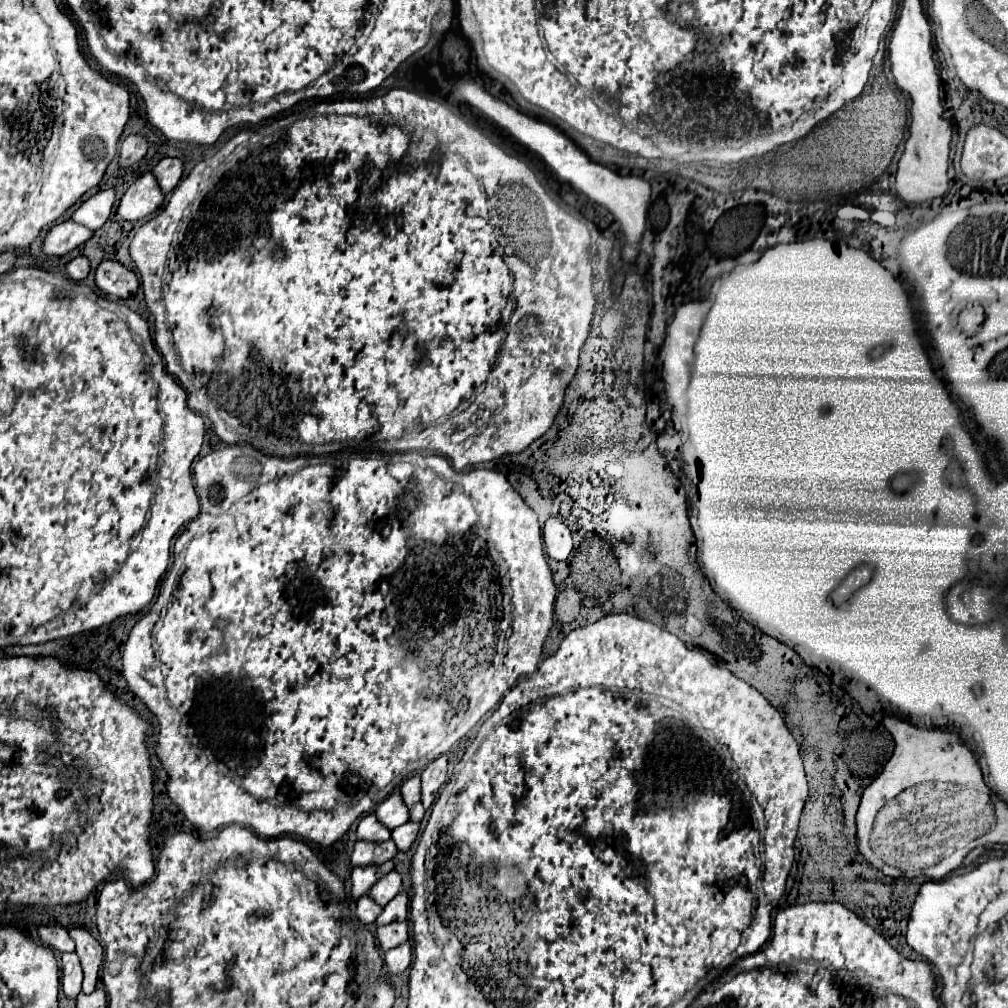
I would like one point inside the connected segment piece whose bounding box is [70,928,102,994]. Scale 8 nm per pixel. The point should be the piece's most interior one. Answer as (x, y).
(89, 951)

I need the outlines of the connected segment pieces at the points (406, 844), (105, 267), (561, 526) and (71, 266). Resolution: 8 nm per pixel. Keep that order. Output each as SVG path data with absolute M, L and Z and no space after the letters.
M406 822L404 826L392 830L392 840L396 842L400 852L406 852L412 846L412 842L418 836L418 830L420 830L420 824L414 824L414 822Z
M104 260L94 272L96 286L114 298L128 298L138 290L138 278L132 270L114 260Z
M550 516L542 530L546 554L554 560L566 560L574 548L572 530L558 516Z
M76 256L74 260L70 260L68 264L66 264L66 272L68 272L68 276L72 278L72 280L84 280L86 276L88 276L88 272L90 272L90 262L84 258L84 256Z

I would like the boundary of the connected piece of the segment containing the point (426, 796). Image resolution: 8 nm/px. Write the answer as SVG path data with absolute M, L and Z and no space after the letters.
M440 756L434 762L430 762L424 768L424 772L420 774L420 778L422 778L422 804L424 804L424 808L430 808L430 804L434 802L434 798L438 794L438 790L446 782L446 766L448 766L448 758Z

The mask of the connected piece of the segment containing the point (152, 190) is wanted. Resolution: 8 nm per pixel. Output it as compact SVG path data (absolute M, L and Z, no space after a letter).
M150 172L142 174L122 196L118 204L118 214L124 220L142 220L148 218L158 206L162 206L164 194L160 192L154 176Z

